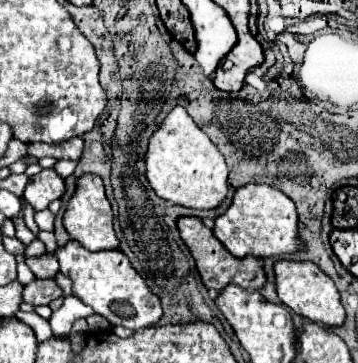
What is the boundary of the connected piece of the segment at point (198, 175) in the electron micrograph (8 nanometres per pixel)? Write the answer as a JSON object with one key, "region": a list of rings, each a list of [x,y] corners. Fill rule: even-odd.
{"region":[[[176,106],[150,138],[146,154],[146,178],[156,196],[196,210],[218,208],[228,196],[228,166],[216,144],[196,126],[182,106]]]}

